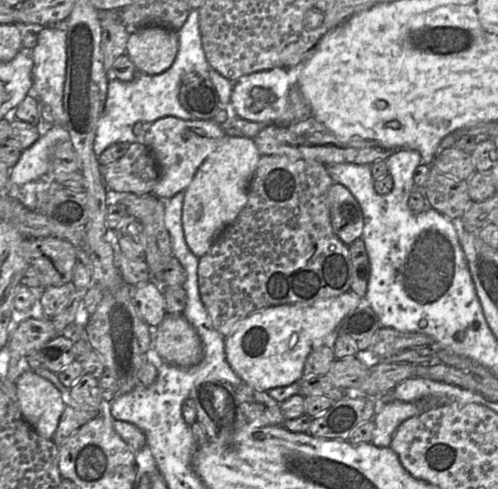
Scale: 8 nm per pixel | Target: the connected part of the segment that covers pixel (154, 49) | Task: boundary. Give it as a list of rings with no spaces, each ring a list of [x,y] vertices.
[[[159,25],[131,29],[126,54],[138,73],[158,75],[168,70],[179,49],[177,31]]]

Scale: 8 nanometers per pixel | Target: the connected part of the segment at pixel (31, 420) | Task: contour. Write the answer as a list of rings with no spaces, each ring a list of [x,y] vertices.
[[[33,370],[23,372],[15,383],[23,418],[40,436],[52,440],[66,407],[61,392]]]

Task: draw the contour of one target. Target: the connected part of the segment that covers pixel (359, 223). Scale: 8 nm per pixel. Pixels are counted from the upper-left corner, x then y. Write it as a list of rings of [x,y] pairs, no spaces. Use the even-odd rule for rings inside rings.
[[[334,183],[329,190],[329,207],[334,233],[346,245],[362,237],[364,217],[361,206],[343,185]]]

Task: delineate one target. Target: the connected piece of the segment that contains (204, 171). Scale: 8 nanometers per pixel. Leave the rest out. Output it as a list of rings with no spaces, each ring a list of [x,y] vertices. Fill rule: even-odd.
[[[225,136],[206,158],[185,190],[182,225],[186,243],[192,253],[203,257],[226,227],[245,207],[251,180],[261,155],[254,139]]]

